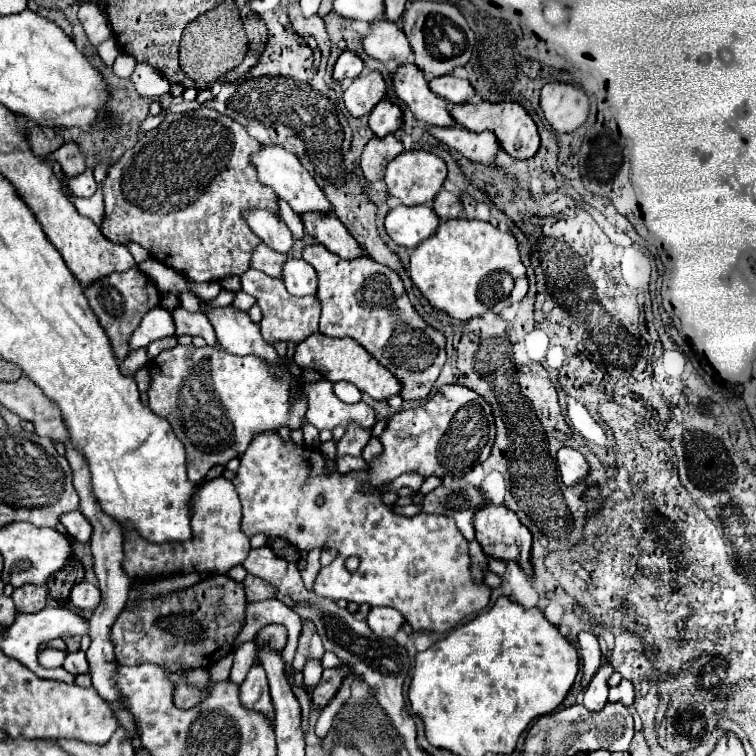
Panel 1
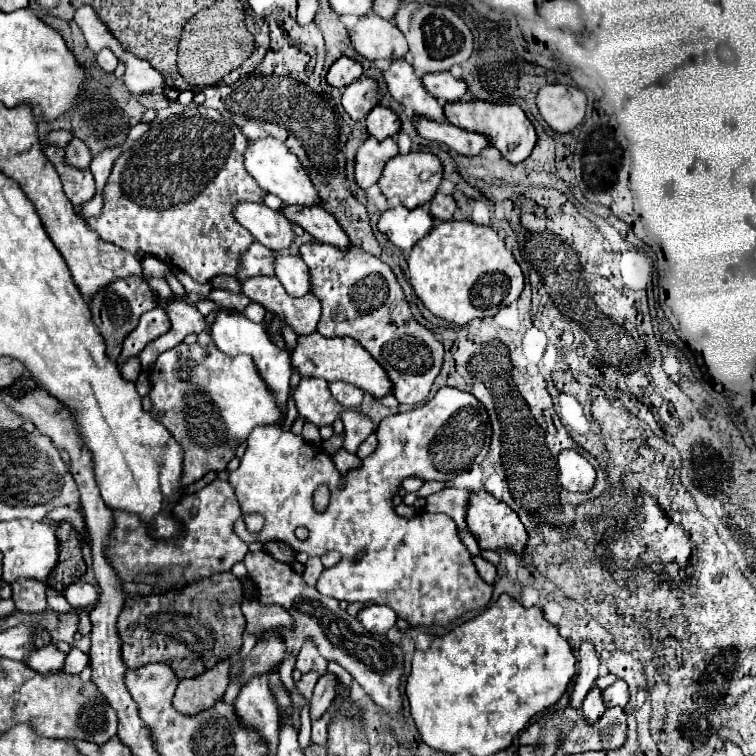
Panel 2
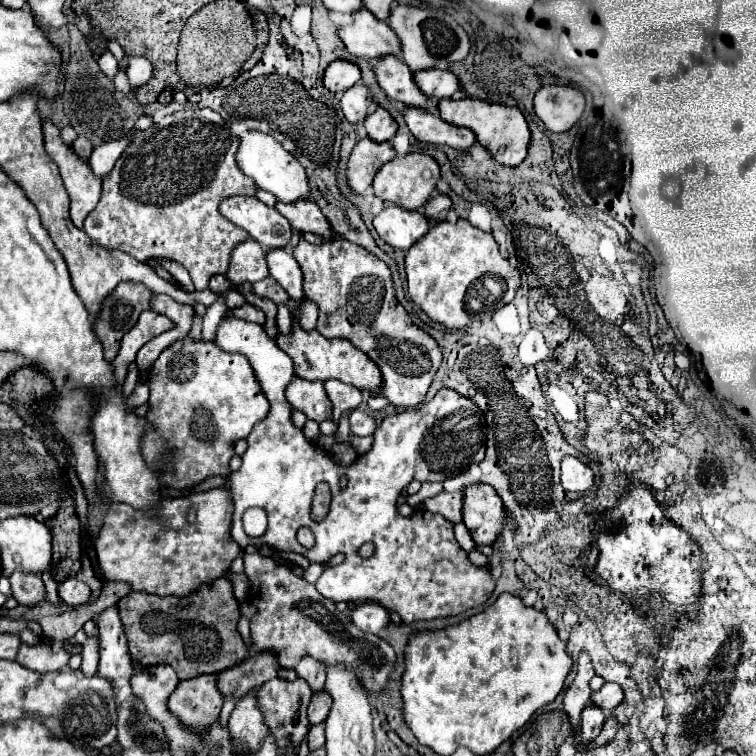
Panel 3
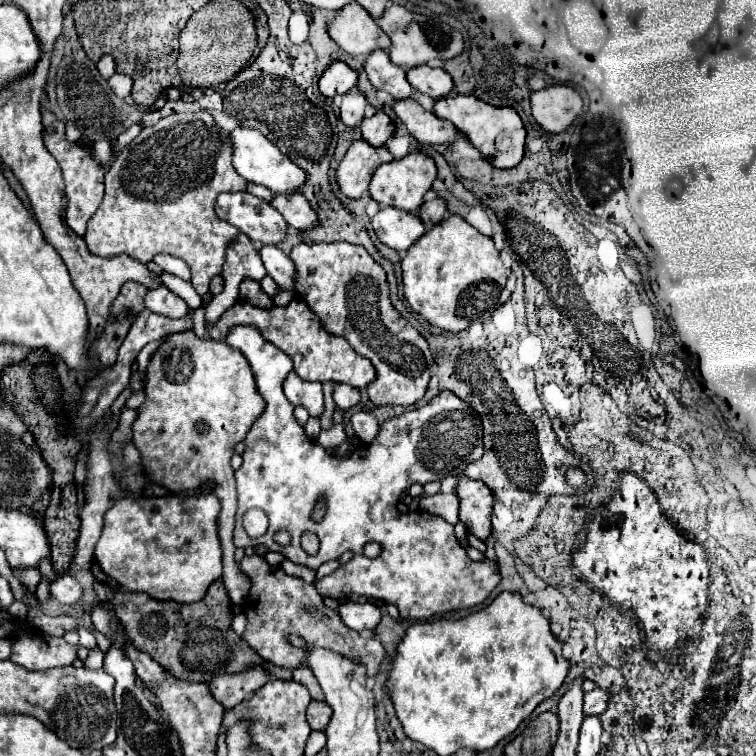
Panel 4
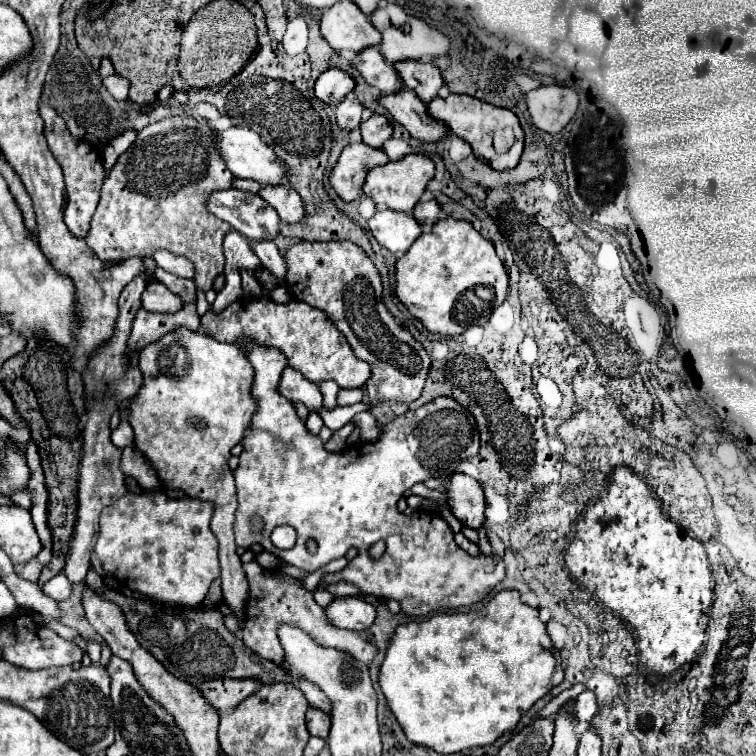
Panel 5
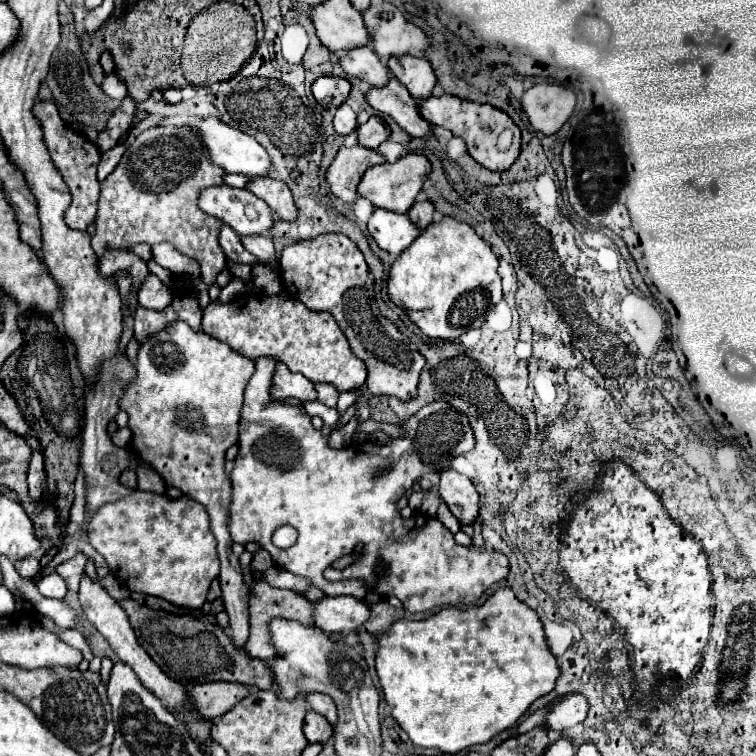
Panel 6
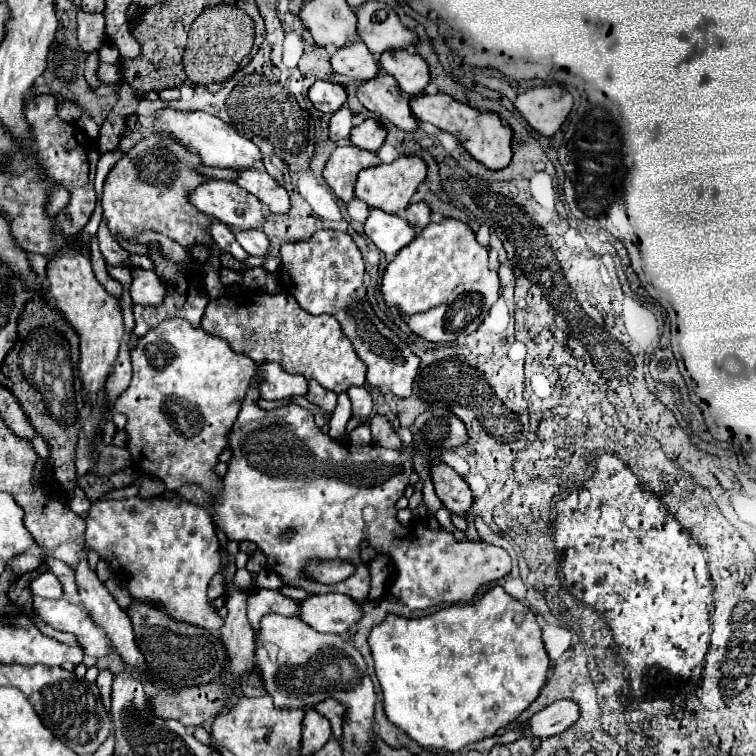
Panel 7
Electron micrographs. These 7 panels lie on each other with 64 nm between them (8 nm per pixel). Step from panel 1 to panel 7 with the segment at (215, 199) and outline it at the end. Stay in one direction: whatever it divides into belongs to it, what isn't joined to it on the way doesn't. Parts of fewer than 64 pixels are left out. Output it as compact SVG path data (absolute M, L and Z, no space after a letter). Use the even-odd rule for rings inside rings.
M148 134L146 138L142 138L112 166L104 182L102 208L112 236L122 234L128 240L142 230L152 228L176 240L184 248L190 248L194 244L204 244L212 248L210 264L218 268L220 250L208 236L210 220L208 216L192 208L192 204L188 204L188 192L204 180L196 172L198 164L200 160L196 154L190 154L182 144L176 144L176 140L168 140L168 136Z

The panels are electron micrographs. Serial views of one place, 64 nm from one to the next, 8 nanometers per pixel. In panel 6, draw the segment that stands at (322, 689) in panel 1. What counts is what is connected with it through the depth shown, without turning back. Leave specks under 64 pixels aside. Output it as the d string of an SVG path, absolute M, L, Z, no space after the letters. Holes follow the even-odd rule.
M310 710L304 718L304 736L306 736L308 744L314 744L314 742L324 744L332 736L332 726L328 724L328 720L324 716Z

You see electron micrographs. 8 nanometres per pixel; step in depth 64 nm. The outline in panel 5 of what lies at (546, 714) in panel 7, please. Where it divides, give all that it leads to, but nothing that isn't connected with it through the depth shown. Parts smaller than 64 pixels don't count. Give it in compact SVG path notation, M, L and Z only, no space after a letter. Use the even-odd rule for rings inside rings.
M584 690L578 698L572 700L570 706L570 716L580 720L580 722L588 722L592 720L592 716L596 714L596 696L592 696L592 692Z

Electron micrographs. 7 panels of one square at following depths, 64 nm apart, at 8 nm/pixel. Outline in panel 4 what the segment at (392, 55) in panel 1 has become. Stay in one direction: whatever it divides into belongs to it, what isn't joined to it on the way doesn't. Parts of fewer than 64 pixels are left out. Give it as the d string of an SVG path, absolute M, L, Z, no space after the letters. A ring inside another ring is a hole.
M356 2L336 10L336 18L328 24L328 34L344 52L354 56L366 56L376 48L388 48L388 36L380 32L376 20Z

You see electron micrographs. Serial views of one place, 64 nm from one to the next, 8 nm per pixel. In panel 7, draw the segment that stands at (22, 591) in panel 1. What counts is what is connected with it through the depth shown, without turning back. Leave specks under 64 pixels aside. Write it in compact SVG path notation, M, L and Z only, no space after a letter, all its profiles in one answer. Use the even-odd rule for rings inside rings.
M24 552L24 554L16 556L16 558L12 558L12 562L10 562L10 570L12 570L14 574L18 574L18 576L22 576L22 574L26 574L26 572L32 572L32 570L36 570L38 566L40 566L40 560L38 560L36 556L32 556L30 552Z

